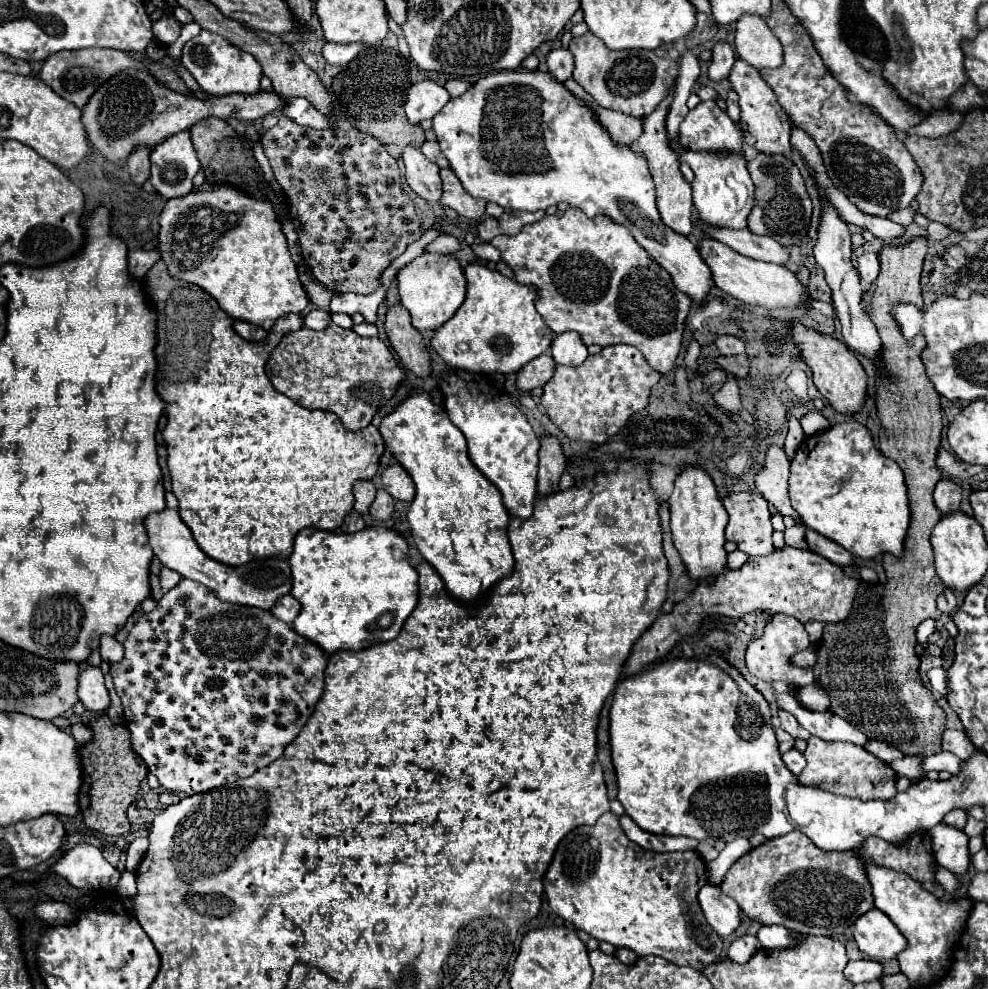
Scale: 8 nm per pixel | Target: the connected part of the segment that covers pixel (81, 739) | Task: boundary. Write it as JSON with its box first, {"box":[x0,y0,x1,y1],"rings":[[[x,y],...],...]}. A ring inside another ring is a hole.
{"box":[71,722,91,745],"rings":[[[78,722],[71,726],[71,733],[78,745],[83,745],[85,741],[91,739],[91,731],[89,727],[85,727],[85,723]]]}

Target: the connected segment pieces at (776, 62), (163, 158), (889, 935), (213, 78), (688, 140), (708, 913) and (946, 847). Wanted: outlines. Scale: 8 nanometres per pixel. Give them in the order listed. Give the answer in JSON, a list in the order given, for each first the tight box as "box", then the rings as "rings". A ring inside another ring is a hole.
[{"box":[735,15,783,69],"rings":[[[745,15],[735,27],[735,49],[743,61],[757,69],[779,69],[783,65],[783,45],[763,19]]]},{"box":[151,129,199,199],"rings":[[[183,129],[151,151],[151,183],[167,199],[183,197],[193,191],[193,177],[199,171],[189,129]]]},{"box":[855,909,907,961],"rings":[[[871,909],[855,923],[855,941],[869,959],[889,961],[907,947],[907,939],[893,925],[893,921],[879,909]]]},{"box":[181,31,263,95],"rings":[[[201,31],[197,37],[185,43],[183,47],[183,57],[181,57],[183,67],[195,77],[195,81],[201,85],[211,95],[233,95],[233,93],[243,93],[243,95],[255,95],[259,91],[259,81],[263,77],[261,65],[255,61],[253,55],[241,51],[239,47],[231,45],[225,37],[209,31]]]},{"box":[679,101,743,151],"rings":[[[701,101],[681,123],[679,143],[689,151],[741,151],[743,135],[715,101]]]},{"box":[699,883,741,937],"rings":[[[707,883],[705,887],[701,887],[699,905],[701,905],[701,911],[703,911],[705,919],[707,919],[707,923],[711,925],[711,929],[719,937],[727,937],[741,923],[739,905],[731,897],[727,897],[719,889],[719,885]]]},{"box":[929,823,969,875],"rings":[[[947,823],[935,825],[929,833],[937,865],[963,875],[969,867],[969,837]]]}]

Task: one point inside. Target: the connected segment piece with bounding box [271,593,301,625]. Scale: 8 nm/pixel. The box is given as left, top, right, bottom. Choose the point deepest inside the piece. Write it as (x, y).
(286, 609)

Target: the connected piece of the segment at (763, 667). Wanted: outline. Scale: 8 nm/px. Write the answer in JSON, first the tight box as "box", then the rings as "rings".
{"box":[745,615,815,687],"rings":[[[771,615],[765,623],[763,635],[753,639],[747,647],[745,653],[745,661],[747,661],[747,669],[751,675],[763,679],[763,681],[781,681],[785,685],[793,685],[793,687],[802,687],[815,681],[814,673],[811,669],[805,667],[797,667],[791,663],[791,657],[803,649],[807,649],[811,643],[805,627],[801,621],[789,617],[789,615]]]}

